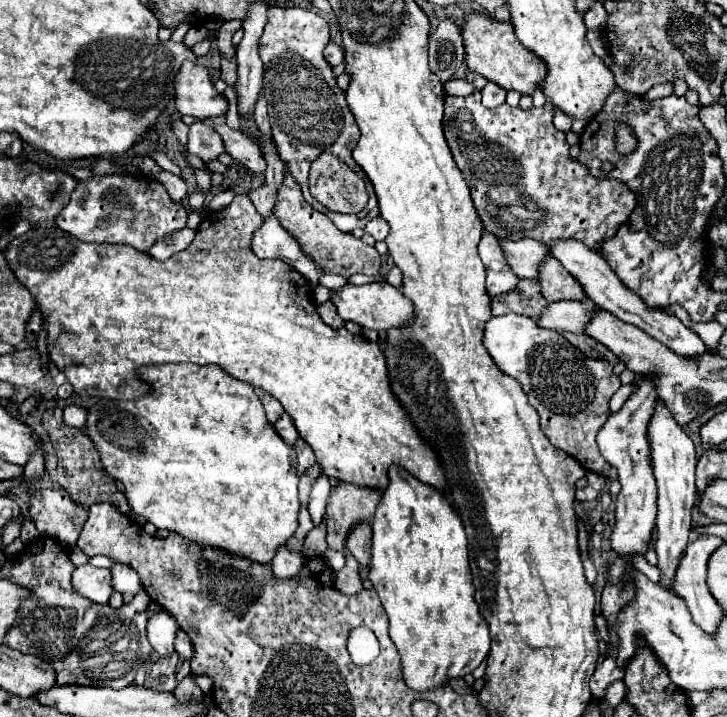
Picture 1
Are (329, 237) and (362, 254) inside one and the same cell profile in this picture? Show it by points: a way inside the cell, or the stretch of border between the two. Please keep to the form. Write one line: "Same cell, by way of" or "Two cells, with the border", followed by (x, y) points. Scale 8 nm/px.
Same cell, by way of (349, 243)

